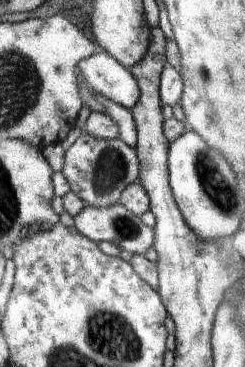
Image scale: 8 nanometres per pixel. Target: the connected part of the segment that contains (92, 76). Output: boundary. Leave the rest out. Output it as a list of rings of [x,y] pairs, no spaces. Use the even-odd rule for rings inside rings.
[[[106,51],[82,59],[77,64],[77,72],[95,95],[125,109],[131,111],[140,101],[140,85],[130,71]]]

